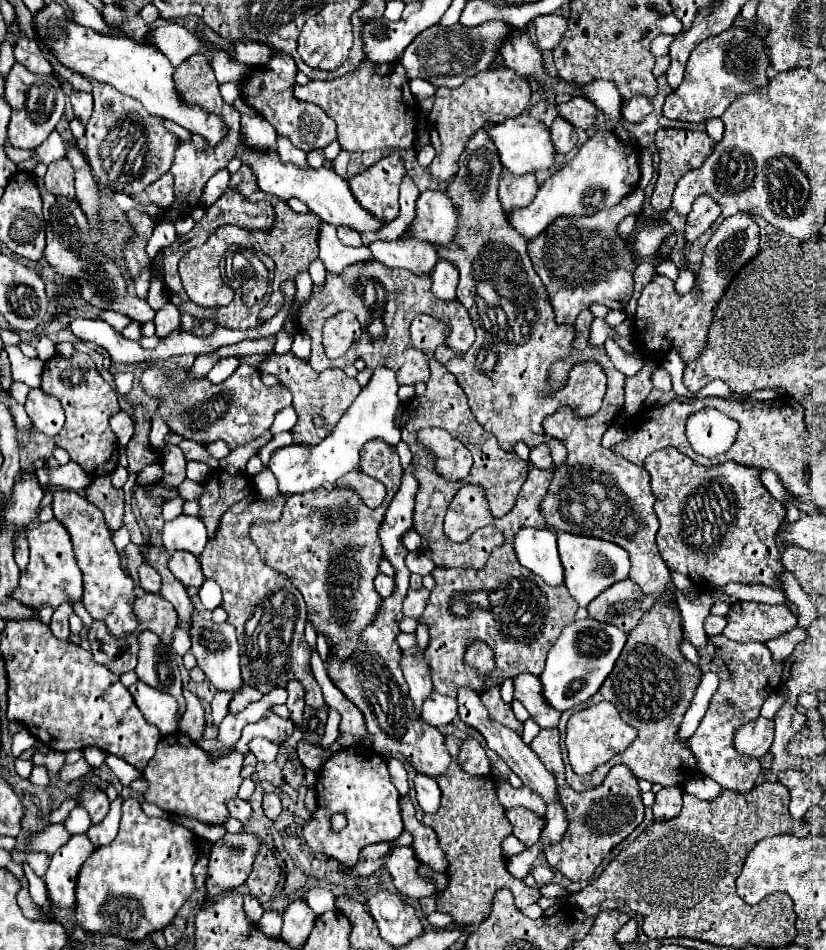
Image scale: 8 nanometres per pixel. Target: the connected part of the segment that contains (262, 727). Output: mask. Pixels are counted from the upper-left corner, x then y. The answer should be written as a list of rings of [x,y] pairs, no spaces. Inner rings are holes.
[[[265,714],[259,722],[255,724],[249,724],[243,728],[243,736],[237,740],[237,744],[233,748],[221,748],[221,750],[213,750],[213,752],[207,752],[209,760],[219,760],[223,758],[225,754],[229,752],[239,752],[239,754],[245,755],[249,748],[249,740],[253,740],[255,736],[263,736],[275,744],[283,744],[291,734],[293,734],[293,722],[291,720],[283,720],[275,714]]]

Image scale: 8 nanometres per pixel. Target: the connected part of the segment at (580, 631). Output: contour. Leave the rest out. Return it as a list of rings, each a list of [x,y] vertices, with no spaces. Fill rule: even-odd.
[[[591,618],[573,620],[571,624],[567,624],[547,654],[545,670],[539,674],[545,702],[559,712],[565,712],[587,702],[601,688],[603,680],[613,670],[615,660],[619,658],[625,646],[625,640],[627,634],[619,628]]]

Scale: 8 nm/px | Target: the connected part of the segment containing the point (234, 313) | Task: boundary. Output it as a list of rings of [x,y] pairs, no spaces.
[[[239,298],[223,308],[217,308],[215,310],[215,322],[219,326],[227,326],[227,328],[241,328],[241,330],[247,330],[247,328],[255,328],[259,326],[257,322],[257,314],[259,310],[265,306],[267,298],[263,300],[263,304],[257,304],[253,308],[247,308]]]

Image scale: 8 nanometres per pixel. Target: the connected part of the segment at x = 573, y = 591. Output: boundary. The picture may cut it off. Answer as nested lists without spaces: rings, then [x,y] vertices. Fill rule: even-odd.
[[[559,532],[557,542],[559,542],[561,564],[565,570],[565,588],[579,602],[579,606],[587,606],[605,588],[629,576],[629,568],[631,568],[629,554],[613,542],[605,542],[589,536],[575,536],[567,532]]]

